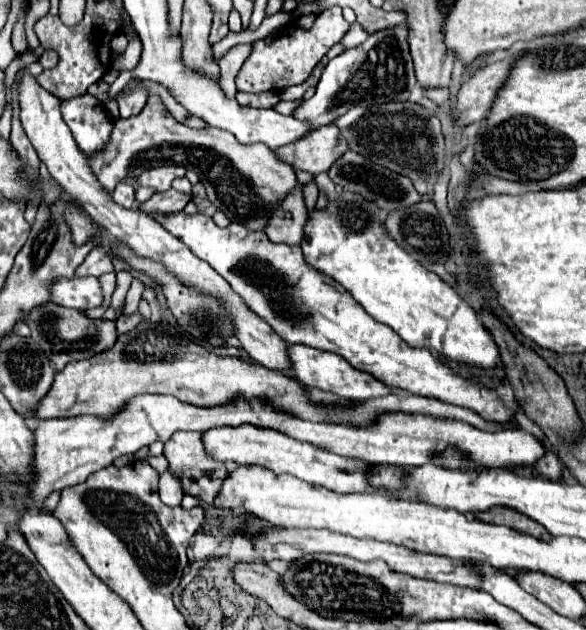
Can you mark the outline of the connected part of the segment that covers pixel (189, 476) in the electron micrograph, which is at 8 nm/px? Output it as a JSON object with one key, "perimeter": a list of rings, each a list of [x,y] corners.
{"perimeter":[[[175,432],[165,442],[163,456],[169,462],[169,470],[181,480],[181,486],[183,486],[185,494],[195,496],[195,498],[199,498],[205,504],[213,504],[213,500],[221,492],[221,484],[225,482],[225,476],[229,476],[229,472],[227,472],[223,462],[219,462],[219,460],[215,462],[205,452],[205,446],[203,446],[203,440],[201,440],[199,432]]]}

